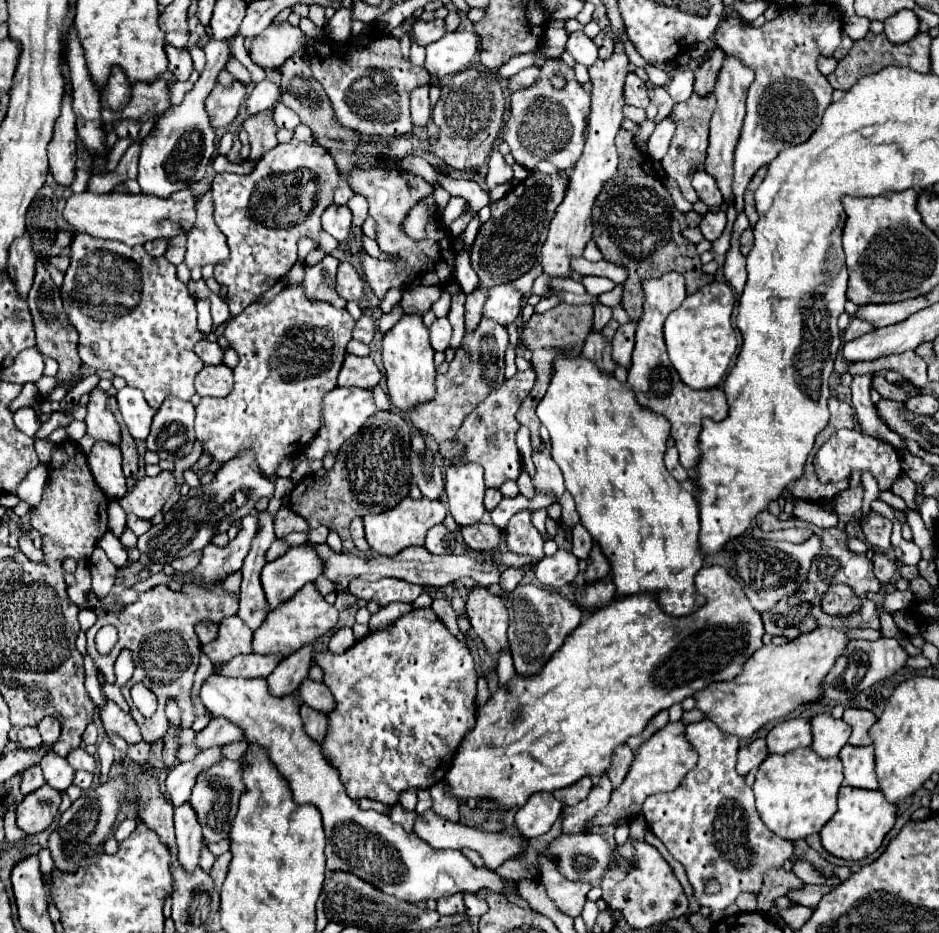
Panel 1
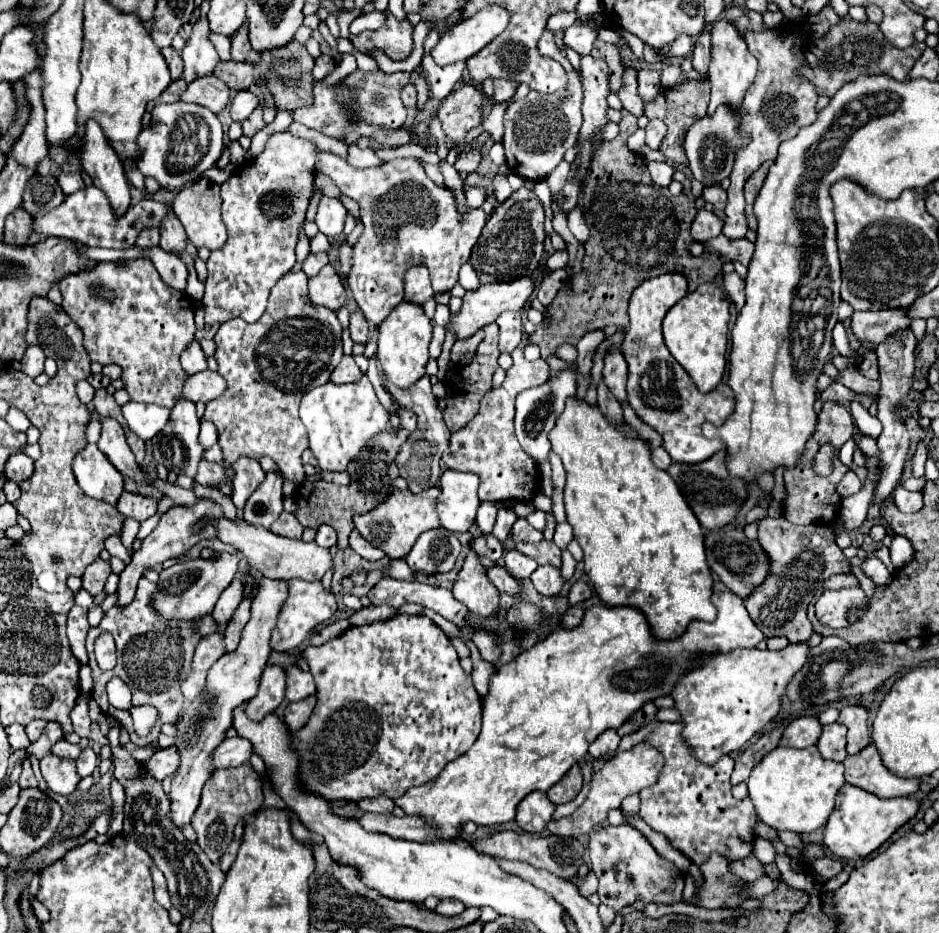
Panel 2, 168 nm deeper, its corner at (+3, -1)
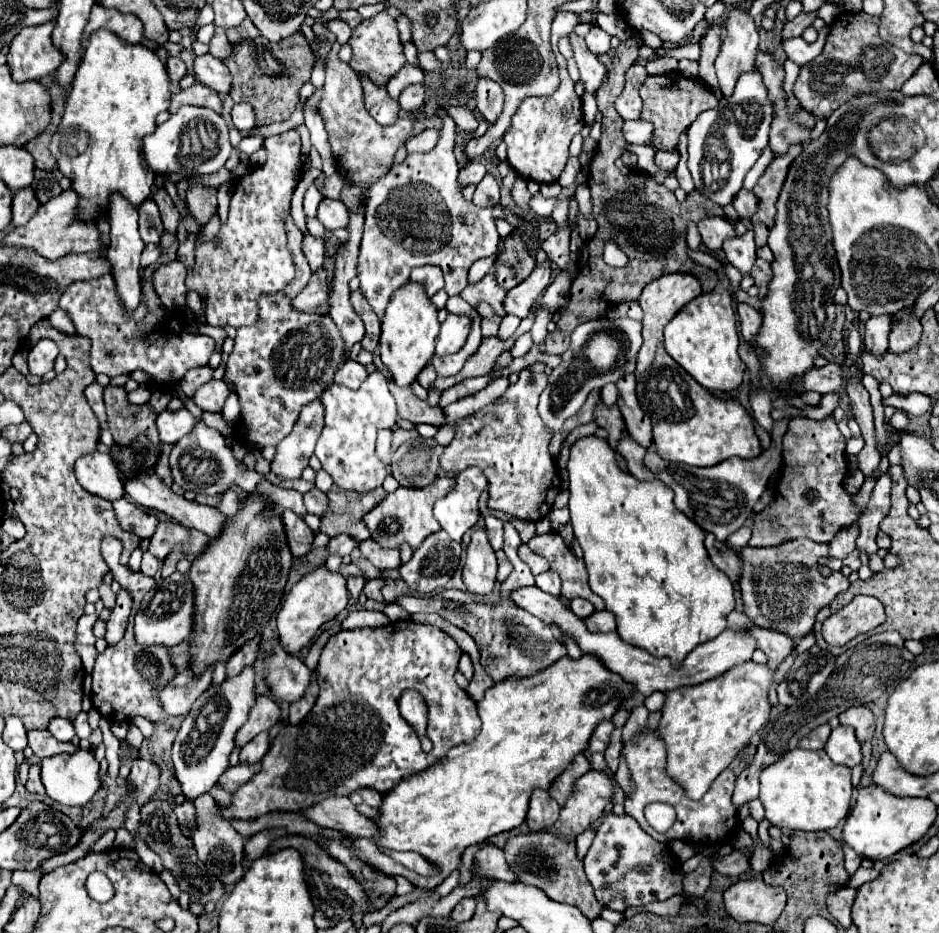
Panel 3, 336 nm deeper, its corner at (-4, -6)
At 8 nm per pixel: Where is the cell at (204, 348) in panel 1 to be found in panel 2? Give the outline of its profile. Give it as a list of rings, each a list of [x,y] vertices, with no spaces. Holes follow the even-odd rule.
[[[192,342],[192,346],[188,346],[188,350],[184,350],[184,354],[180,356],[180,362],[182,362],[182,368],[184,368],[184,372],[188,376],[198,374],[198,372],[202,372],[202,370],[208,368],[206,354],[202,352],[200,342]]]

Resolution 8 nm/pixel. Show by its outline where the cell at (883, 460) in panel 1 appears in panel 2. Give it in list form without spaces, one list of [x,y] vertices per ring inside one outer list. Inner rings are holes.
[[[826,444],[824,448],[820,448],[820,452],[816,454],[816,460],[814,460],[814,470],[816,470],[816,474],[828,476],[828,474],[832,472],[832,456],[834,456],[832,446]]]

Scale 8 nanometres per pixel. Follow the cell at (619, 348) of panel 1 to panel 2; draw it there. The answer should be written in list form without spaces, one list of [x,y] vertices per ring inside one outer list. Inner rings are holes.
[[[616,350],[612,358],[604,360],[604,384],[620,404],[626,402],[626,376],[628,376],[628,366],[620,350]]]

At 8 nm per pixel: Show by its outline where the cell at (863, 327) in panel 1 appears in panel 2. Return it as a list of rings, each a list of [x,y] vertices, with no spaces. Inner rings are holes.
[[[906,306],[882,310],[882,312],[854,312],[852,314],[854,336],[862,342],[870,342],[878,346],[884,338],[888,338],[896,330],[910,326],[910,318],[906,312],[908,312]]]

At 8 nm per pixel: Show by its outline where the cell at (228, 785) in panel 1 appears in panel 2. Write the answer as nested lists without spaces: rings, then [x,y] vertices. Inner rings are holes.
[[[250,762],[238,768],[222,768],[212,774],[212,778],[204,784],[202,800],[192,816],[192,828],[196,832],[196,844],[204,850],[204,854],[218,864],[222,854],[226,852],[228,844],[232,842],[232,832],[238,820],[250,820],[262,808],[262,792],[258,792],[258,776],[254,774]]]

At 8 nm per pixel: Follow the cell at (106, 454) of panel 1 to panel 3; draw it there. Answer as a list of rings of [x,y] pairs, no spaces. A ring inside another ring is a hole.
[[[95,451],[79,457],[75,463],[75,477],[83,489],[101,499],[115,501],[125,495],[123,481],[119,479],[119,471],[109,453]]]

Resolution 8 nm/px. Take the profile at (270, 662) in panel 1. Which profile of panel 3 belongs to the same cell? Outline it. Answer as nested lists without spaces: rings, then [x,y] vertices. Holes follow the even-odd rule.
[[[395,621],[395,623],[389,623],[385,627],[375,627],[375,629],[351,629],[351,631],[339,631],[335,635],[331,635],[331,639],[327,641],[327,645],[323,647],[321,651],[321,657],[319,657],[319,665],[317,665],[317,683],[321,687],[321,693],[317,697],[317,703],[315,707],[311,709],[311,713],[307,715],[307,719],[303,719],[299,725],[287,725],[279,731],[279,735],[275,737],[273,741],[273,747],[267,751],[267,755],[263,757],[263,769],[249,781],[245,783],[243,787],[239,787],[239,791],[233,795],[231,799],[231,805],[229,807],[221,807],[221,813],[225,819],[255,819],[255,817],[261,817],[261,815],[267,815],[267,813],[273,813],[273,811],[303,811],[307,807],[313,807],[315,803],[327,799],[327,797],[333,797],[333,795],[351,795],[353,791],[359,791],[359,789],[375,789],[379,793],[387,793],[391,791],[399,781],[407,779],[407,777],[413,777],[413,775],[419,775],[423,773],[425,769],[433,767],[435,763],[443,761],[445,755],[449,753],[451,747],[457,747],[457,745],[463,745],[463,743],[469,743],[471,739],[475,739],[475,735],[479,735],[479,727],[481,727],[481,719],[477,715],[477,703],[469,697],[467,691],[463,691],[457,683],[455,683],[455,673],[457,673],[457,665],[459,665],[459,657],[461,657],[461,649],[459,645],[455,643],[455,639],[451,635],[447,635],[443,629],[439,627],[433,627],[433,625],[421,625],[421,623],[413,623],[413,621]],[[407,689],[415,689],[419,691],[425,701],[427,701],[427,707],[429,707],[429,723],[427,723],[427,737],[431,739],[433,743],[433,749],[429,753],[425,753],[421,749],[421,739],[419,735],[415,733],[415,729],[401,717],[399,713],[399,707],[397,707],[397,701],[401,697],[403,691]]]

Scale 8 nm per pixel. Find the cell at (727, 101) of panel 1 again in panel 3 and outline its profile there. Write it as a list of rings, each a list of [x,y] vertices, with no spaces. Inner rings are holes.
[[[731,9],[725,21],[727,37],[715,59],[715,71],[723,97],[731,97],[731,91],[739,75],[755,69],[755,51],[759,45],[759,33],[747,11]]]

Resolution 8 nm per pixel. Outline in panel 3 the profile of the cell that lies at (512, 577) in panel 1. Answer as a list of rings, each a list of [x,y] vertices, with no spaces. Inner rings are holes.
[[[525,543],[519,547],[519,557],[531,567],[531,571],[533,571],[533,575],[539,575],[539,573],[545,573],[547,569],[549,569],[549,563],[543,559],[543,557],[539,557],[539,555],[535,555]]]

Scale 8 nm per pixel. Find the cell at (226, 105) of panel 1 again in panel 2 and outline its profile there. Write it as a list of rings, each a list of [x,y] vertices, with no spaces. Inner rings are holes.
[[[214,74],[212,76],[202,76],[196,78],[194,82],[188,84],[186,92],[180,94],[182,102],[194,102],[204,108],[210,108],[214,114],[224,110],[224,106],[230,100],[230,90],[220,82]]]

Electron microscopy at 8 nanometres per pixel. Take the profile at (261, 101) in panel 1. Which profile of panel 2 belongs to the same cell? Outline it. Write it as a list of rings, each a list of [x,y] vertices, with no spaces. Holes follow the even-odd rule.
[[[238,92],[232,100],[230,100],[230,118],[234,122],[242,122],[246,120],[252,110],[258,106],[258,98],[252,92]]]

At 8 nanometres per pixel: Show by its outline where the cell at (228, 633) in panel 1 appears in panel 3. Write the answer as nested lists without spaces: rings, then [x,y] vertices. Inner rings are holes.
[[[207,667],[201,675],[193,675],[191,669],[181,671],[171,685],[167,685],[161,693],[159,699],[169,715],[187,715],[189,709],[193,707],[195,699],[207,691],[213,679],[213,669]]]

